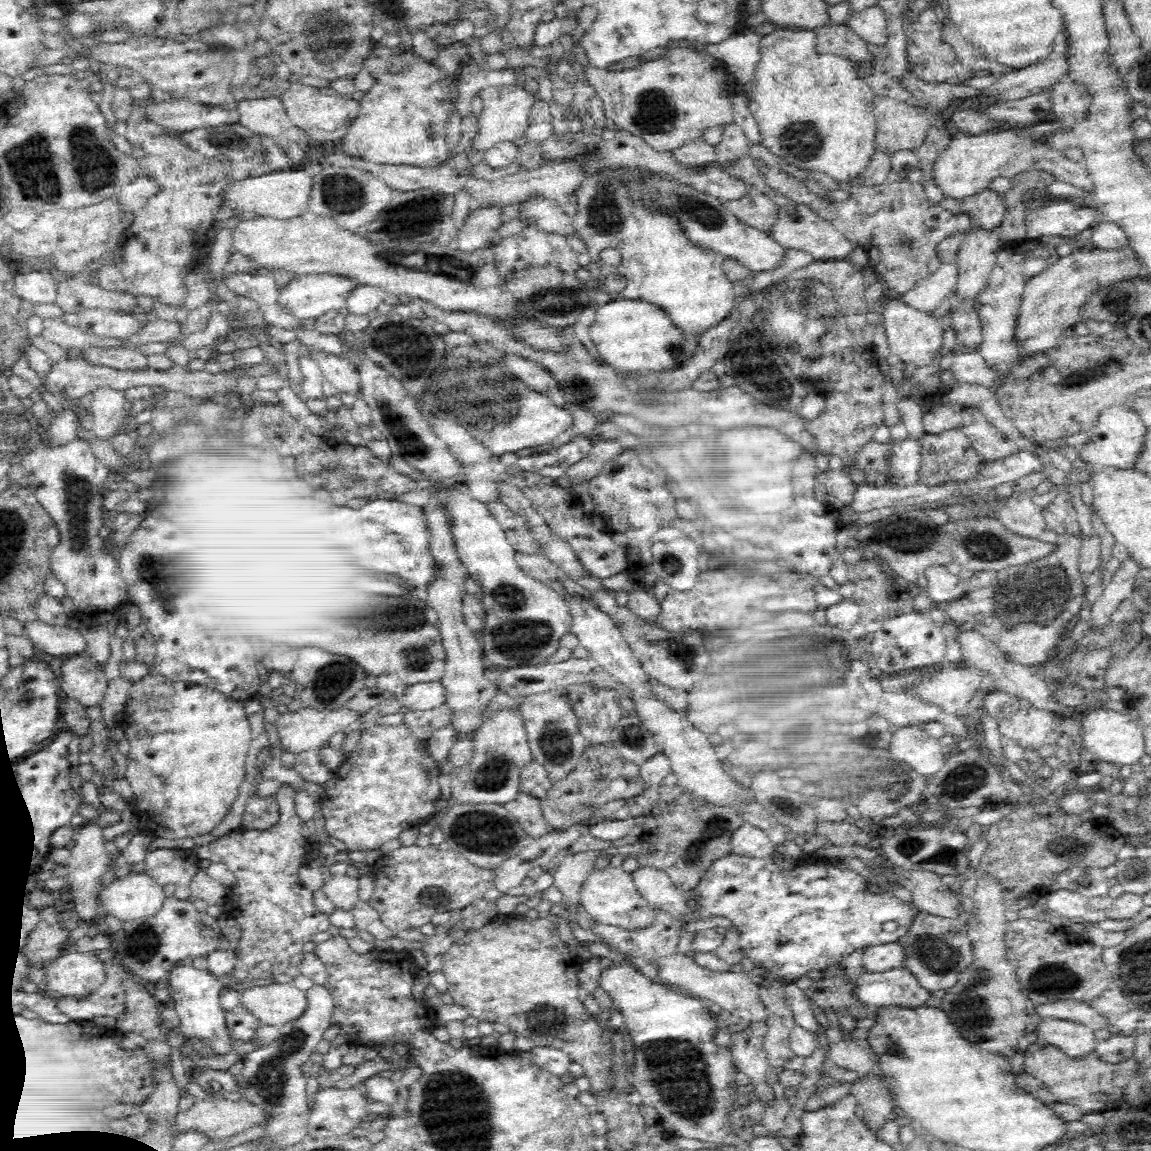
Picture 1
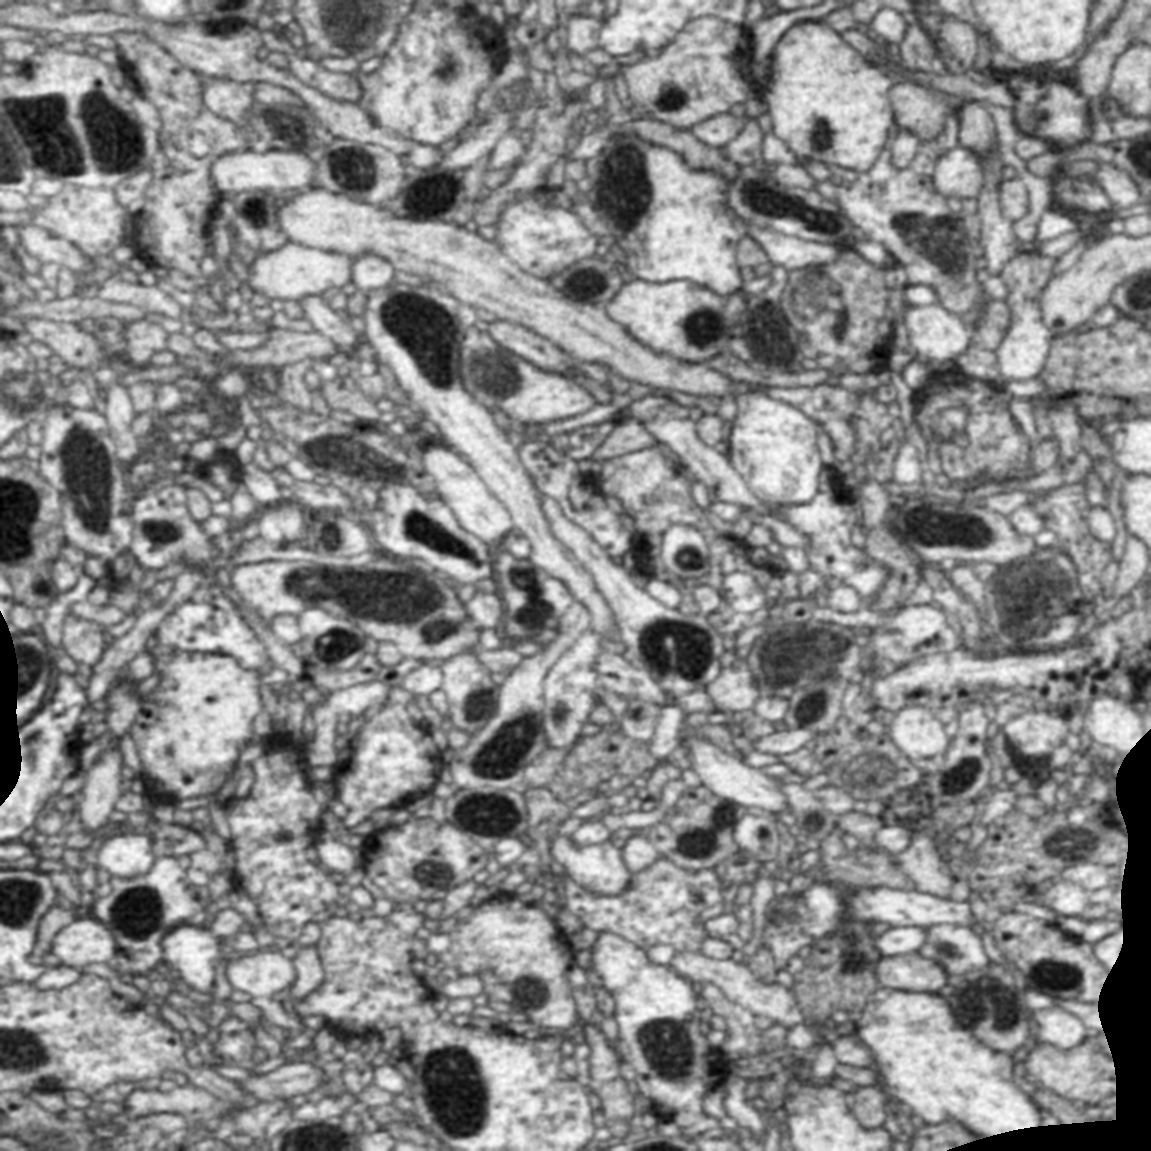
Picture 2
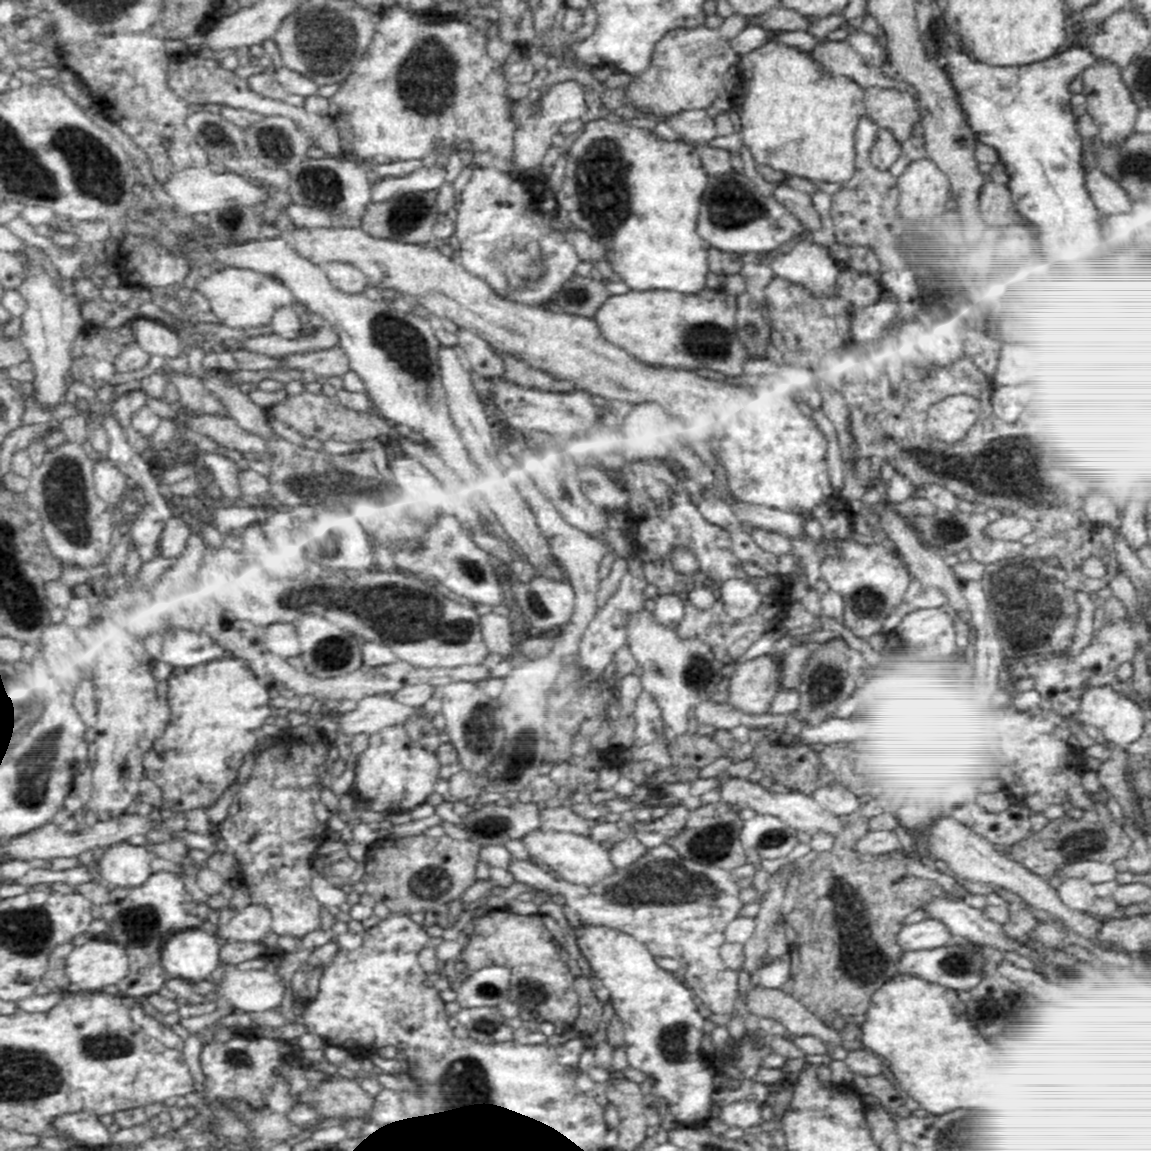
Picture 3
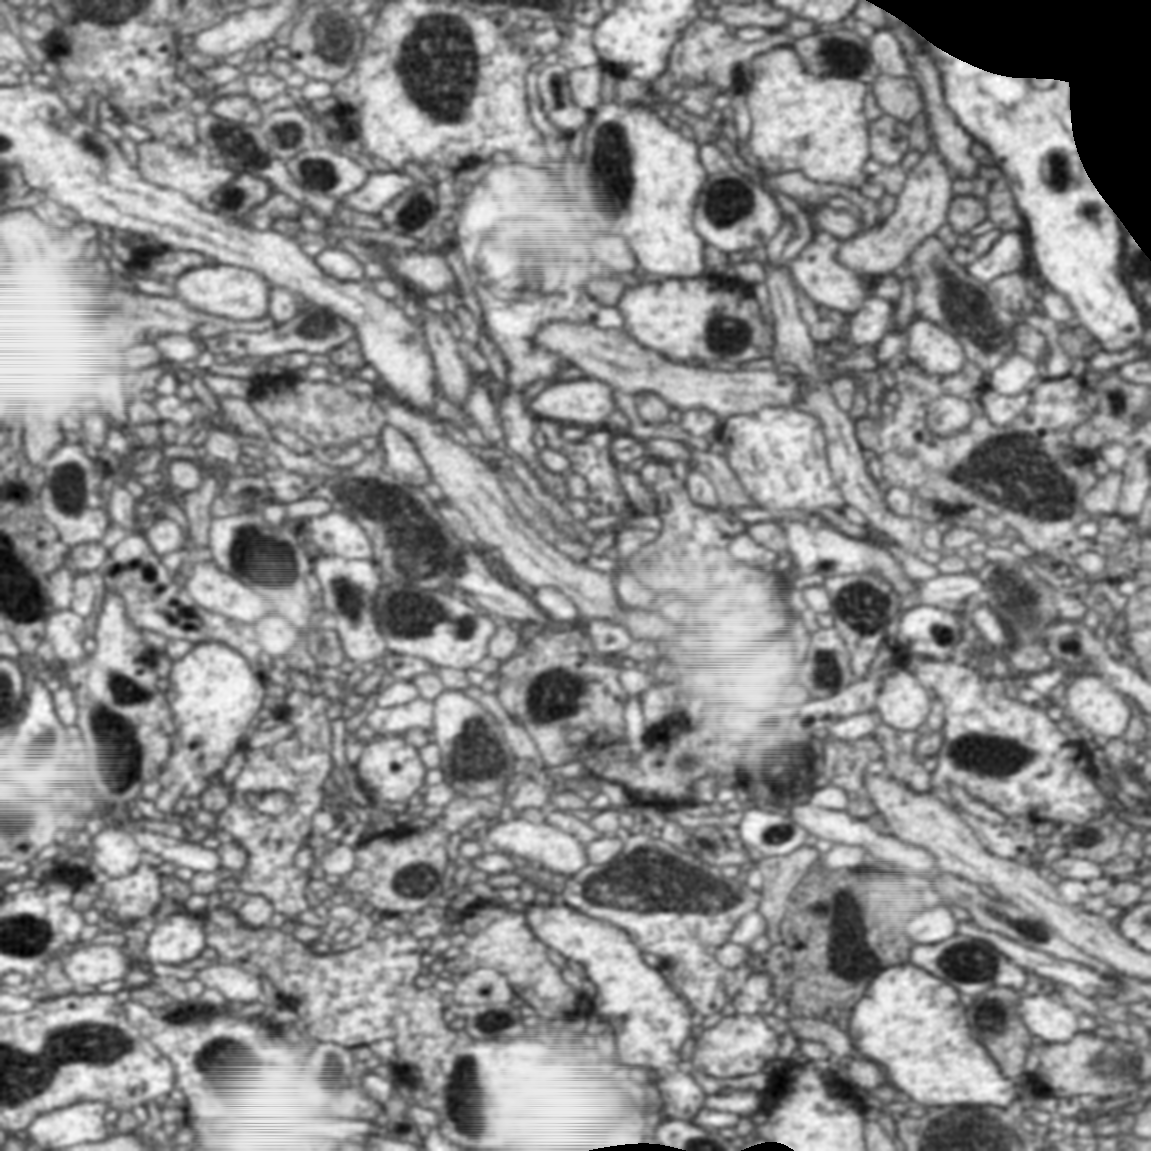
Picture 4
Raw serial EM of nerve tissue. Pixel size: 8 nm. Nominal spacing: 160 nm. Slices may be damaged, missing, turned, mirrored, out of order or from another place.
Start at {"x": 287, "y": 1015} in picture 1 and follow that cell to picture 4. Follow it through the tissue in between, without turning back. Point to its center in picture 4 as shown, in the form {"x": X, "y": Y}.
{"x": 238, "y": 986}

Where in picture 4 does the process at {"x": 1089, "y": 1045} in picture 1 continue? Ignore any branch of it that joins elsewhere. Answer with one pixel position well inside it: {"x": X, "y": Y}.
{"x": 1050, "y": 1019}

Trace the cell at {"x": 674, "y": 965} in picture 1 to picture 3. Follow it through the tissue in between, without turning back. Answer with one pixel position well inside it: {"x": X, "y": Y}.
{"x": 763, "y": 1002}

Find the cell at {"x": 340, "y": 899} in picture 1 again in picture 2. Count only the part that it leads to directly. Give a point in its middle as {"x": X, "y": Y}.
{"x": 337, "y": 857}

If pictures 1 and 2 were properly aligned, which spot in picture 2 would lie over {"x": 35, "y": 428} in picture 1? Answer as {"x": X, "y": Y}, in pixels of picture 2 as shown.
{"x": 47, "y": 400}

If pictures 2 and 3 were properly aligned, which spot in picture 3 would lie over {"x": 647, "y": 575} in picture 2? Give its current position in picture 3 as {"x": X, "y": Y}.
{"x": 645, "y": 586}

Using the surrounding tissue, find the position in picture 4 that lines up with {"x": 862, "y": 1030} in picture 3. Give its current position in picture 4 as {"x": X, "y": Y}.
{"x": 856, "y": 1032}

